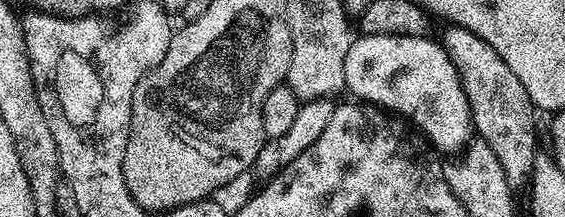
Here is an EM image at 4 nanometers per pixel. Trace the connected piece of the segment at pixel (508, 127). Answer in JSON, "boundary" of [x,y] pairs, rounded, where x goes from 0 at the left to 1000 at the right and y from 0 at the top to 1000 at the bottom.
{"boundary":[[[807,115],[786,129],[786,212],[816,359],[819,429],[827,447],[830,516],[837,544],[839,608],[869,677],[883,760],[890,770],[890,816],[908,871],[927,866],[943,816],[943,747],[954,705],[950,677],[950,585],[943,571],[947,488],[933,447],[933,410],[919,378],[919,355],[904,336],[897,281],[862,207],[841,152]]]}

